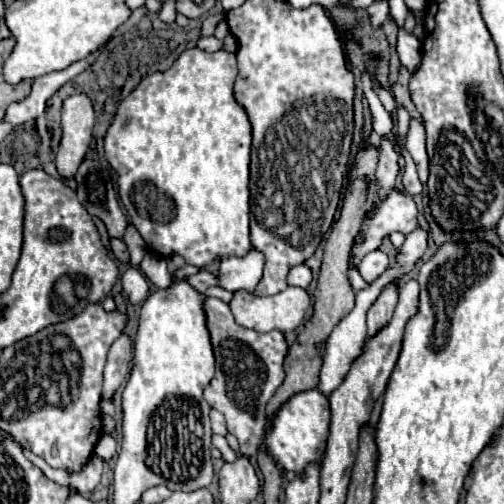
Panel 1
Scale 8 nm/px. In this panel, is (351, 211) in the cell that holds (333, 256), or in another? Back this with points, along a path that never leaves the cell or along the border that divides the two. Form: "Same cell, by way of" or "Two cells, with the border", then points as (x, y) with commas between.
Same cell, by way of (341, 234)

